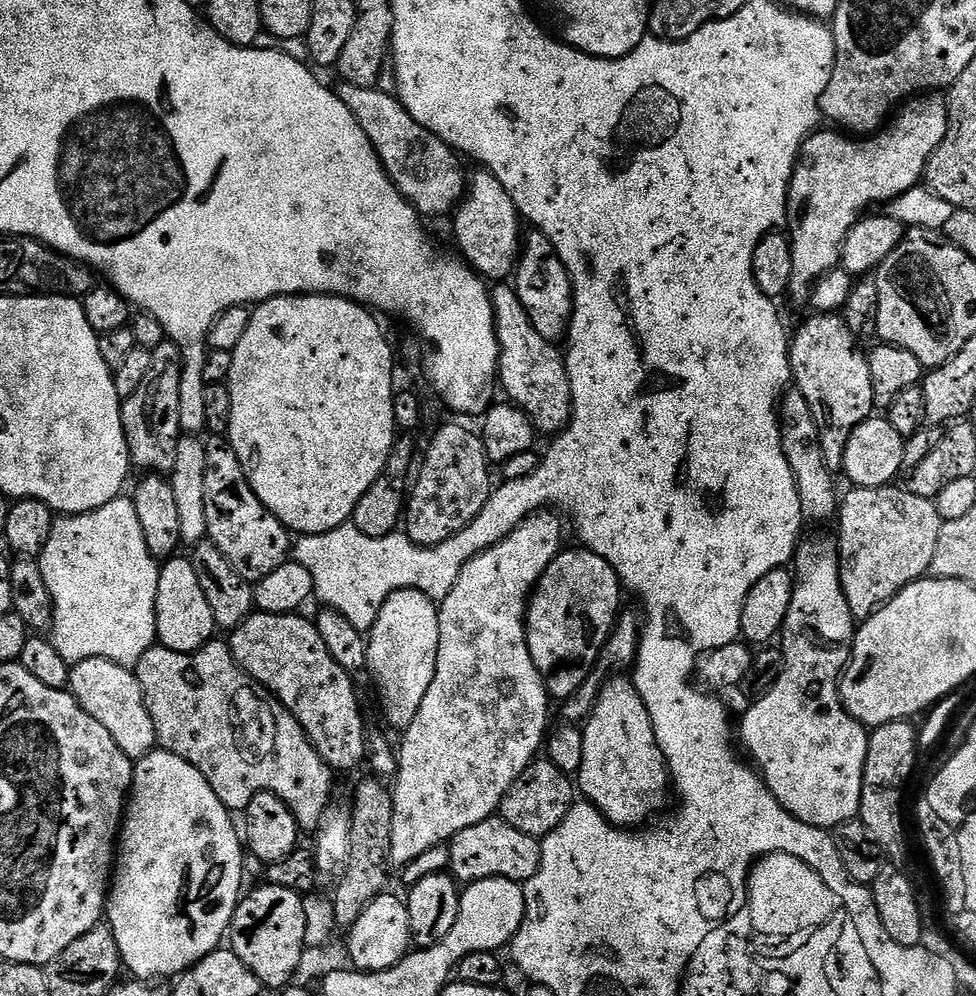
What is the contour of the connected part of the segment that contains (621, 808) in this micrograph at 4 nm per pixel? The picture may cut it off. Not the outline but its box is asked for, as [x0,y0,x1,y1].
[578,674,670,830]

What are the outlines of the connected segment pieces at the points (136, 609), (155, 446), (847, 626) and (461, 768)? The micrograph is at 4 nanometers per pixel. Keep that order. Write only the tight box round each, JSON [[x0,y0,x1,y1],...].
[[39,498,160,669],[120,338,184,474],[738,540,870,830],[391,511,565,865]]

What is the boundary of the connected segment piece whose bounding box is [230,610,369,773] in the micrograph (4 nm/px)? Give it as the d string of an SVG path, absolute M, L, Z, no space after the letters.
M256 610L231 629L230 636L232 657L240 669L290 710L329 768L340 773L358 767L360 760L362 764L369 737L364 736L364 716L352 685L354 677L330 658L322 634L318 634L309 617L307 620L304 614L270 614Z

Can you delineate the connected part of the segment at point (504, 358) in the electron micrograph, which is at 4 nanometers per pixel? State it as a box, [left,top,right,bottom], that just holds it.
[491,283,572,434]

